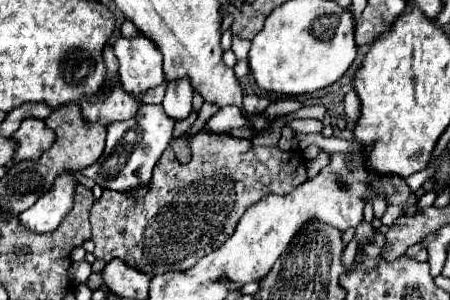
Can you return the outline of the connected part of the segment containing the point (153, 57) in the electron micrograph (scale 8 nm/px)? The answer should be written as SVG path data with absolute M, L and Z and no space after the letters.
M137 36L133 40L117 38L115 42L115 56L119 60L119 76L121 76L121 88L131 94L139 106L141 96L163 82L163 70L161 70L161 52L155 50L153 42L145 40L145 36Z

